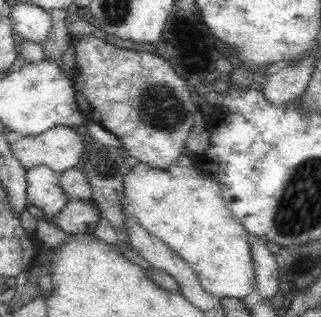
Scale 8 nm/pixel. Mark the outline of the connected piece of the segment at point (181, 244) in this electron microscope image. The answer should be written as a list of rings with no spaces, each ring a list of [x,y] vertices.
[[[181,155],[166,169],[153,168],[145,163],[130,167],[124,176],[125,207],[141,226],[161,239],[191,267],[201,286],[213,297],[244,299],[256,291],[254,264],[247,241],[247,232],[229,210],[222,190],[216,181],[200,173],[191,156]]]

